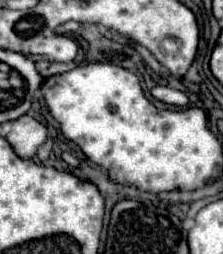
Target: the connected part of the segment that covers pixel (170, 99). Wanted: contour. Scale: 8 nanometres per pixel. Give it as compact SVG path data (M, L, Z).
M154 86L150 90L150 94L164 102L164 104L170 104L170 106L186 106L188 104L188 96L180 90L174 90L174 88L168 88L168 86Z

